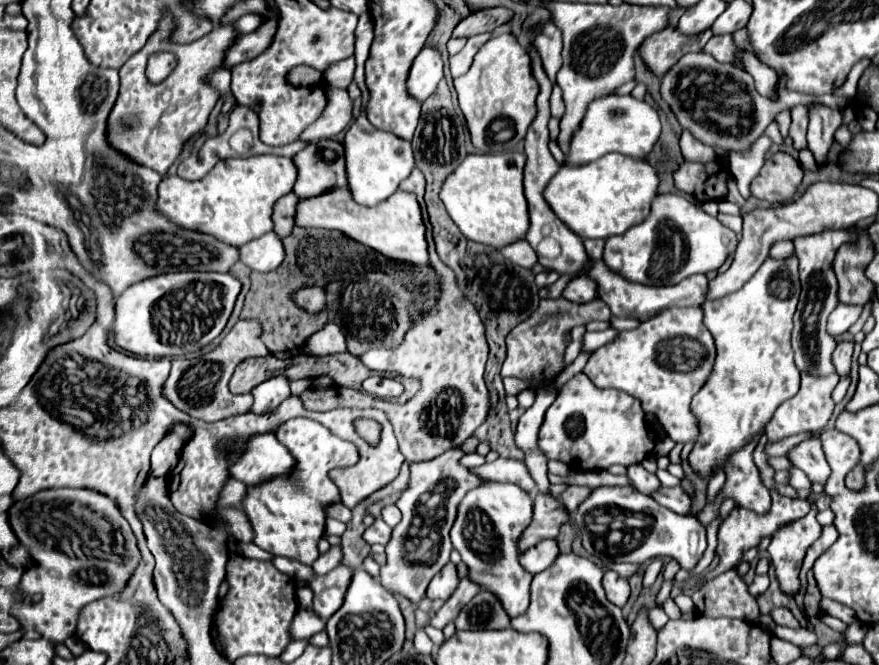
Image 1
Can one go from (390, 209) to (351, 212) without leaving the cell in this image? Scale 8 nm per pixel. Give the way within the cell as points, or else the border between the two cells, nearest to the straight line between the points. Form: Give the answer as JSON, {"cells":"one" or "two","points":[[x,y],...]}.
{"cells":"one","points":[[371,215]]}

